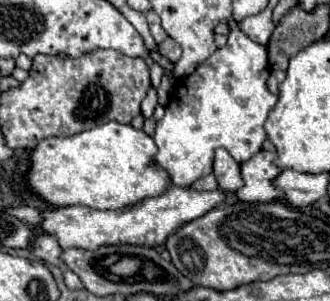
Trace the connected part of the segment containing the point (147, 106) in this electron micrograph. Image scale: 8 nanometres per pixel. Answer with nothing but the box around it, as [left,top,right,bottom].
[142,86,158,118]

